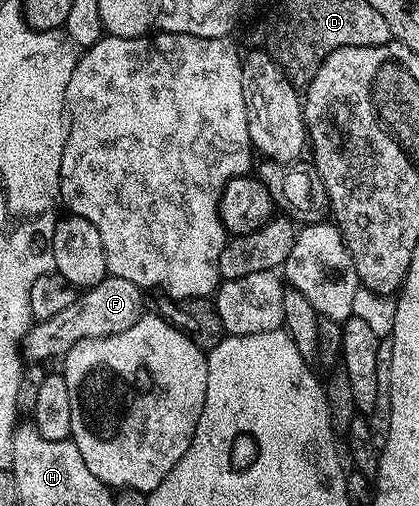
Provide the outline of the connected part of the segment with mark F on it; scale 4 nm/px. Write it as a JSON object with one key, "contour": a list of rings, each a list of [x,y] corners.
{"contour":[[[103,277],[91,289],[82,290],[65,311],[53,315],[53,319],[32,324],[31,329],[23,336],[21,356],[27,363],[47,363],[50,357],[62,358],[77,343],[85,339],[101,339],[109,335],[117,335],[121,331],[129,331],[137,319],[145,315],[143,309],[144,290],[137,283],[129,283],[129,279]]]}

